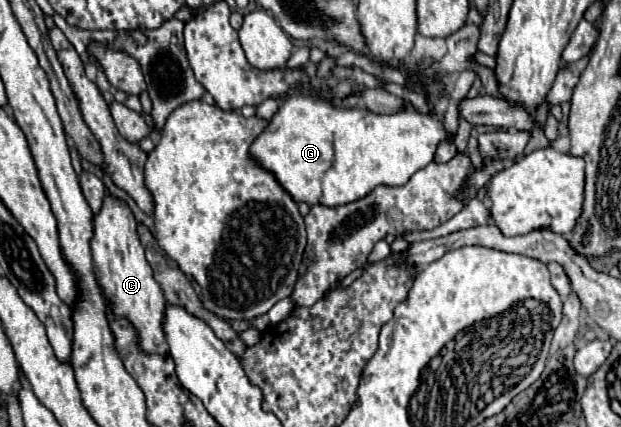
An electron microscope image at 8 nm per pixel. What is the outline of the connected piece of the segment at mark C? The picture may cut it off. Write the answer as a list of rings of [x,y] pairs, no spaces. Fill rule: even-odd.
[[[105,196],[101,210],[93,216],[93,238],[91,238],[91,252],[93,252],[93,266],[103,284],[105,294],[111,300],[113,314],[125,316],[139,332],[139,342],[145,352],[167,354],[167,338],[163,332],[163,316],[165,316],[165,298],[159,284],[153,278],[151,266],[145,260],[145,250],[139,240],[137,220],[127,206],[127,202]]]

